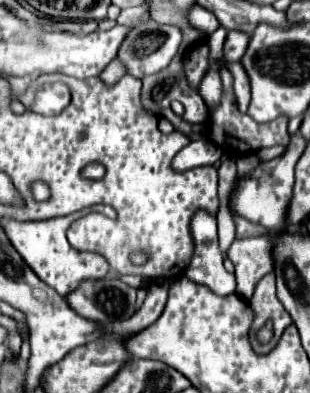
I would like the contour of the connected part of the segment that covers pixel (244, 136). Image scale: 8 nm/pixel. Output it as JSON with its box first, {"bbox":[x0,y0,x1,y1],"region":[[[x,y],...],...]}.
{"bbox":[210,66,290,156],"region":[[[224,66],[220,70],[220,76],[224,80],[224,96],[222,96],[220,106],[216,110],[212,110],[212,114],[210,114],[210,118],[212,118],[212,134],[210,134],[210,138],[223,150],[230,150],[230,154],[235,156],[244,154],[248,150],[260,150],[260,148],[276,146],[276,144],[288,146],[288,142],[290,142],[290,136],[286,132],[288,118],[280,116],[280,118],[276,118],[276,120],[268,122],[268,124],[256,124],[248,114],[238,112],[236,100],[234,100],[234,94],[232,94],[232,76]]]}

